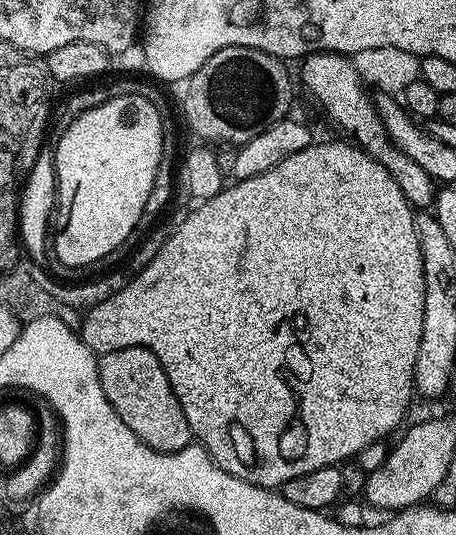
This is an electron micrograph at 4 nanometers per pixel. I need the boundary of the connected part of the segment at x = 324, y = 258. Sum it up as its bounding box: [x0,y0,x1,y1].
[81,140,425,489]

